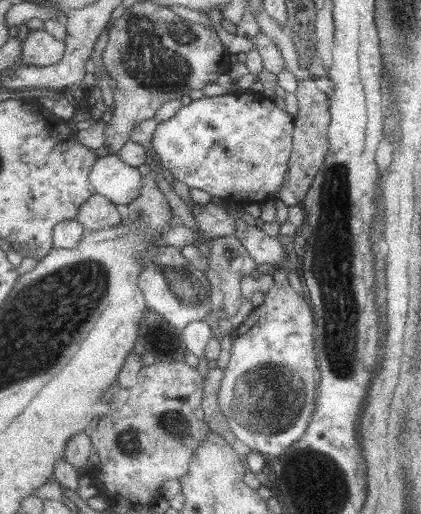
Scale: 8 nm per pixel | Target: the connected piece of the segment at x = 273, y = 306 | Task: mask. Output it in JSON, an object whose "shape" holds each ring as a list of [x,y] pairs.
{"shape":[[[273,285],[267,292],[263,293],[263,302],[258,307],[251,310],[247,318],[241,325],[233,329],[231,336],[231,347],[230,347],[230,359],[227,363],[227,367],[224,370],[223,378],[220,383],[220,388],[218,391],[218,404],[222,414],[225,416],[227,425],[233,432],[233,435],[249,447],[250,451],[256,451],[261,453],[268,459],[277,458],[281,455],[292,443],[302,437],[307,426],[310,424],[312,413],[315,410],[314,398],[314,385],[313,373],[317,372],[317,357],[315,355],[315,347],[313,345],[313,340],[311,339],[311,332],[314,329],[313,316],[311,315],[311,310],[307,306],[307,300],[305,303],[305,298],[297,295],[295,291],[288,285],[283,288],[276,287]]]}

